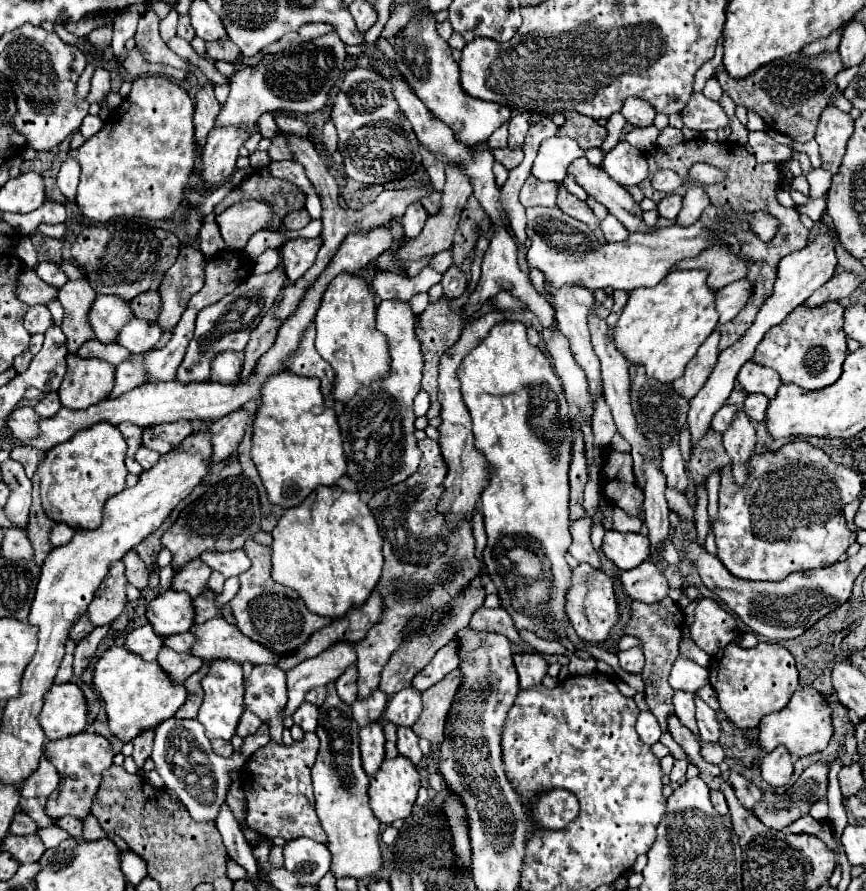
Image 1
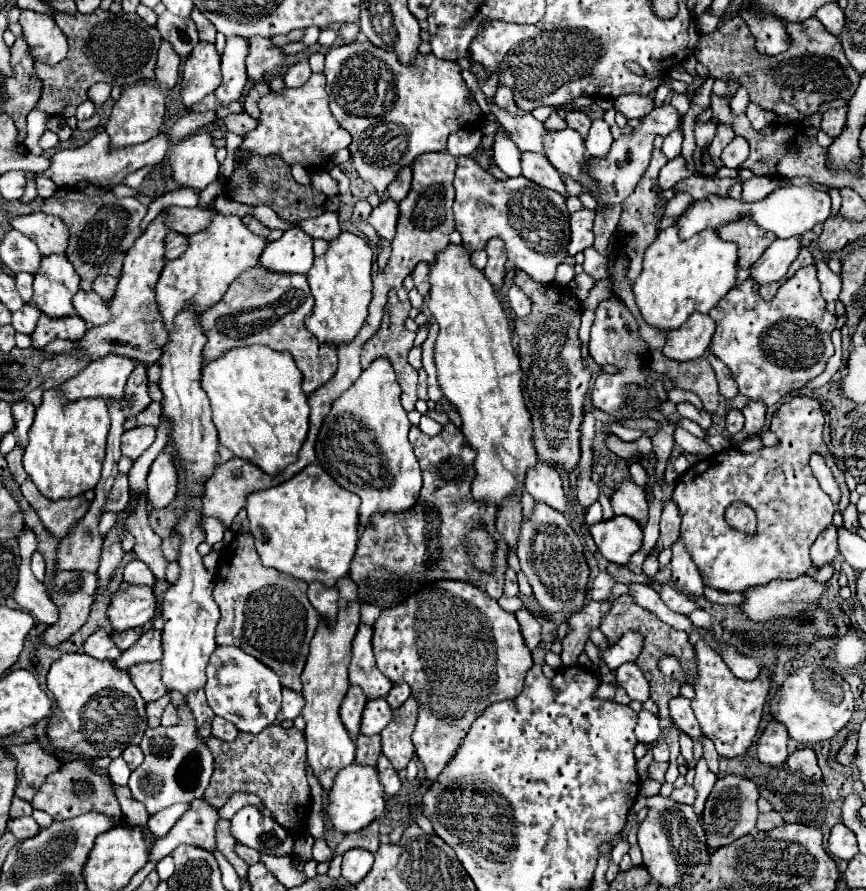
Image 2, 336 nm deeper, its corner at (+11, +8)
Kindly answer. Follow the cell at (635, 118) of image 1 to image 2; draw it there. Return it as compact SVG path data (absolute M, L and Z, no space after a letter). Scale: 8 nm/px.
M620 95L614 99L614 109L620 111L626 119L642 119L654 109L654 103L646 95Z

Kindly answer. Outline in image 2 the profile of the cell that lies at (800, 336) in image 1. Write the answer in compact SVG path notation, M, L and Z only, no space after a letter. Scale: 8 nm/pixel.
M806 265L786 279L772 301L764 301L758 295L758 283L746 279L720 299L720 303L710 311L710 317L716 323L710 351L730 367L742 395L762 399L766 405L778 403L788 391L802 389L810 379L818 377L826 369L826 361L834 355L830 333L836 329L836 317L826 311L826 301L820 295L820 281L814 265Z

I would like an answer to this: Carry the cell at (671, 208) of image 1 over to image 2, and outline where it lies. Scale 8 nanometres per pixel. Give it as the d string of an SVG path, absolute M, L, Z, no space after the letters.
M680 155L680 157L674 157L674 159L670 159L670 161L662 167L660 177L658 177L658 187L660 187L662 191L664 191L664 189L672 189L678 181L682 181L682 179L686 179L686 177L690 177L690 175L692 175L692 171L688 169L684 157L682 157L682 155Z

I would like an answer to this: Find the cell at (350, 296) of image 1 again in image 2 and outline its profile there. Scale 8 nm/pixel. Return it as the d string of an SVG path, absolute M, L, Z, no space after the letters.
M342 231L336 239L332 239L328 251L322 257L314 257L314 265L306 273L314 297L314 309L312 315L306 317L304 325L320 343L340 347L352 341L360 331L368 315L368 303L372 299L372 261L374 251L366 239L348 231Z

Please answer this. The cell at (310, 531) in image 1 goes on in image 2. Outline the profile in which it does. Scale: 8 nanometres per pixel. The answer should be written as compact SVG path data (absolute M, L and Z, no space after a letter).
M308 465L298 475L272 489L250 493L246 511L250 519L250 533L256 541L256 551L266 567L274 567L304 583L318 581L324 587L334 587L338 579L348 575L352 557L356 555L356 547L360 541L358 507L360 497L356 493L342 489L322 467Z

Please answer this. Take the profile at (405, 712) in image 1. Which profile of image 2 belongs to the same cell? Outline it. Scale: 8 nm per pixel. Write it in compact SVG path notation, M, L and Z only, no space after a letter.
M368 699L366 709L362 713L362 727L364 735L380 733L392 721L392 709L388 707L386 699Z

